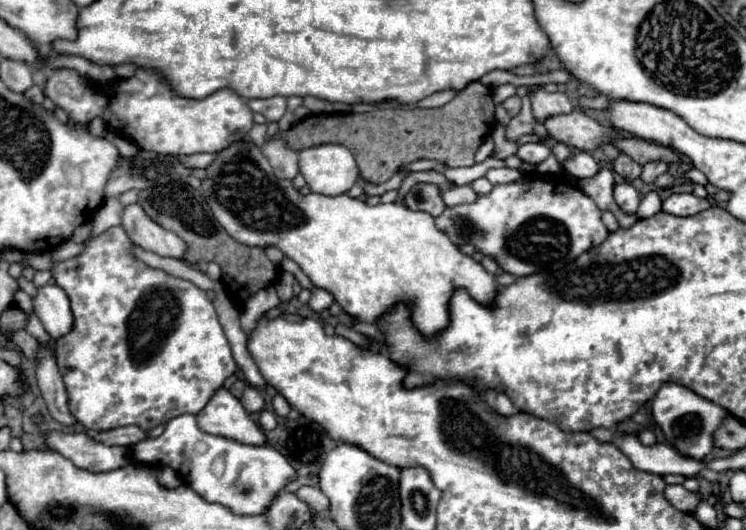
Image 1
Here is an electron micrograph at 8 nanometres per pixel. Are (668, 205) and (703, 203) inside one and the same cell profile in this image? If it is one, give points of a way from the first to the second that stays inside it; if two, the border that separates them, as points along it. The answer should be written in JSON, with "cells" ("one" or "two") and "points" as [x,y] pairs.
{"cells":"one","points":[[693,204]]}

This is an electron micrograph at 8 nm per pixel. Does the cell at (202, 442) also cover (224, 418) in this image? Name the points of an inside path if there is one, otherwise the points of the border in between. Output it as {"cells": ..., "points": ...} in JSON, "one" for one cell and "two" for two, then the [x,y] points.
{"cells":"two","points":[[196,415],[199,428],[203,432],[207,432],[207,434],[223,436],[223,438],[230,438],[235,440],[235,442],[251,446],[268,445]]}

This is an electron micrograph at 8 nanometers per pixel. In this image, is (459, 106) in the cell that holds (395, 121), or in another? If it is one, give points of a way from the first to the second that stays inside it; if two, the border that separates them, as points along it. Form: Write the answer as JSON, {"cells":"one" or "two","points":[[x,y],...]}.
{"cells":"one","points":[[427,121]]}

